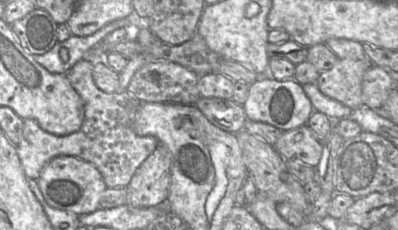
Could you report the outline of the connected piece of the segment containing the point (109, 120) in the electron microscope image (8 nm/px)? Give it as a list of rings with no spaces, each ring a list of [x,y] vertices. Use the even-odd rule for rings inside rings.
[[[94,59],[79,60],[66,74],[73,88],[84,103],[84,121],[79,131],[58,136],[43,130],[34,119],[24,119],[21,140],[16,146],[17,153],[27,178],[37,180],[41,170],[51,159],[58,156],[74,156],[92,163],[101,173],[107,188],[127,188],[140,165],[155,151],[159,140],[154,136],[139,136],[133,130],[133,123],[141,101],[128,91],[105,93],[93,79]]]

